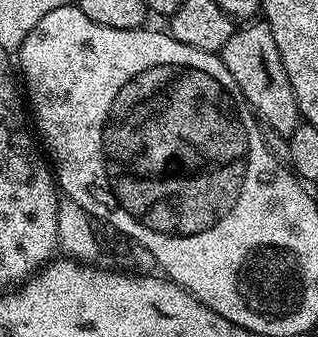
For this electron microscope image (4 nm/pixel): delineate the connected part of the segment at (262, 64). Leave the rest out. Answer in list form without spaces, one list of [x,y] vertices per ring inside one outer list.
[[[253,23],[242,24],[245,25],[242,29],[240,26],[233,32],[231,39],[227,39],[227,43],[221,48],[219,56],[227,67],[227,71],[231,71],[231,79],[235,79],[239,91],[243,91],[249,108],[257,114],[258,122],[268,123],[271,127],[275,127],[275,131],[279,131],[279,135],[287,139],[302,120],[302,115],[295,99],[295,91],[291,87],[291,79],[287,79],[283,59],[279,59],[279,47],[275,47],[275,35],[271,35],[271,27],[264,23],[258,23],[258,25],[249,24]]]

